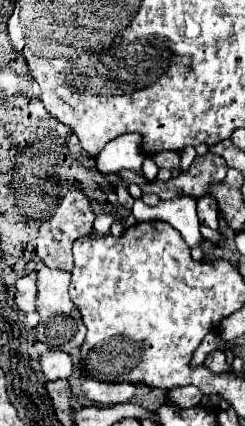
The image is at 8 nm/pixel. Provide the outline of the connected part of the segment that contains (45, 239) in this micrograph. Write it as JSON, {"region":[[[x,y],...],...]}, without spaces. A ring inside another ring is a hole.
{"region":[[[70,189],[66,191],[66,195],[62,197],[58,209],[54,211],[54,215],[46,221],[42,221],[40,229],[38,229],[38,239],[36,239],[36,255],[42,259],[42,263],[50,269],[66,269],[70,271],[74,267],[74,259],[72,259],[72,243],[74,239],[92,233],[92,223],[94,223],[96,215],[90,207],[90,201],[86,197],[86,193],[82,189]]]}

